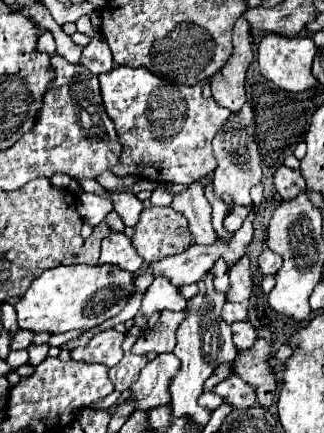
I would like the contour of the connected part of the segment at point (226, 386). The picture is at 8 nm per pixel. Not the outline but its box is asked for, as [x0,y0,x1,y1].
[213,374,257,408]

